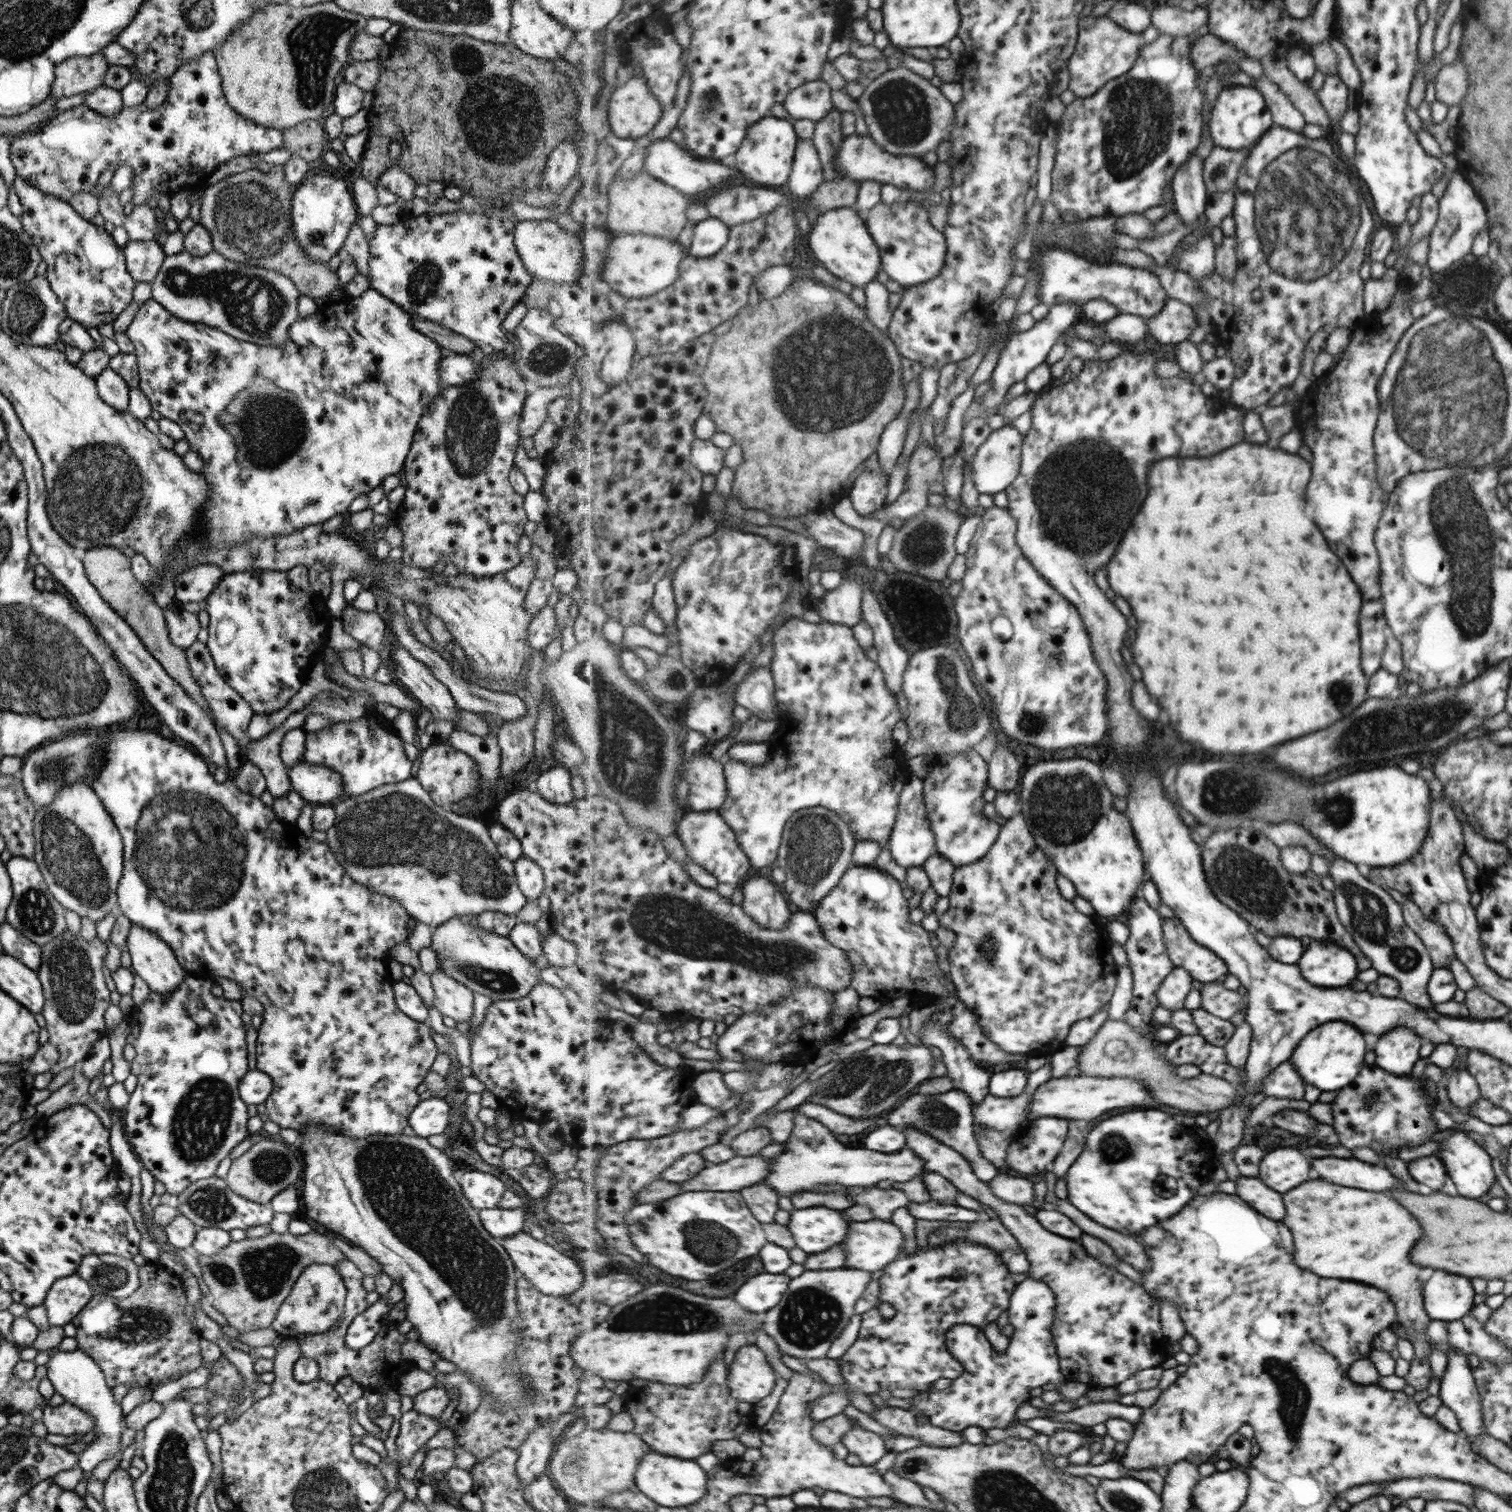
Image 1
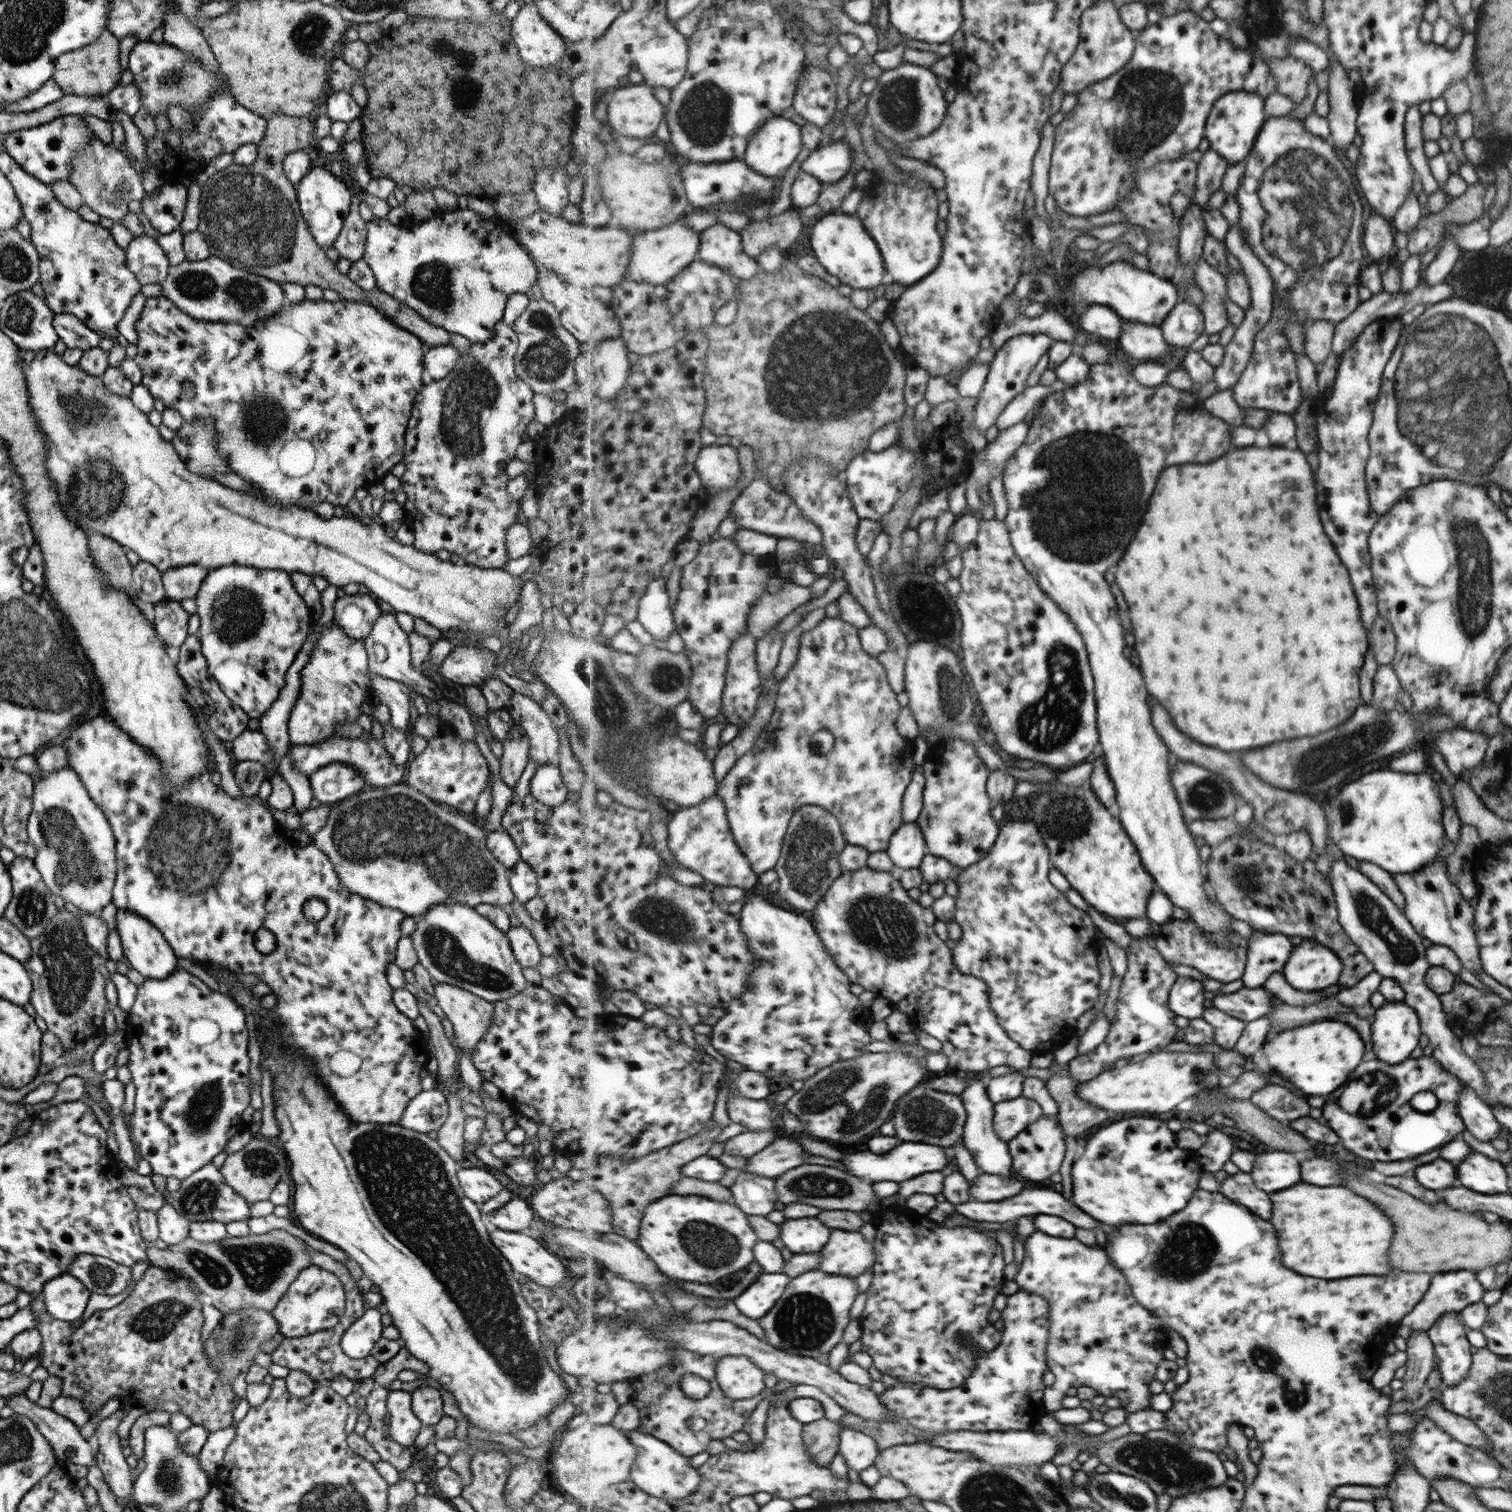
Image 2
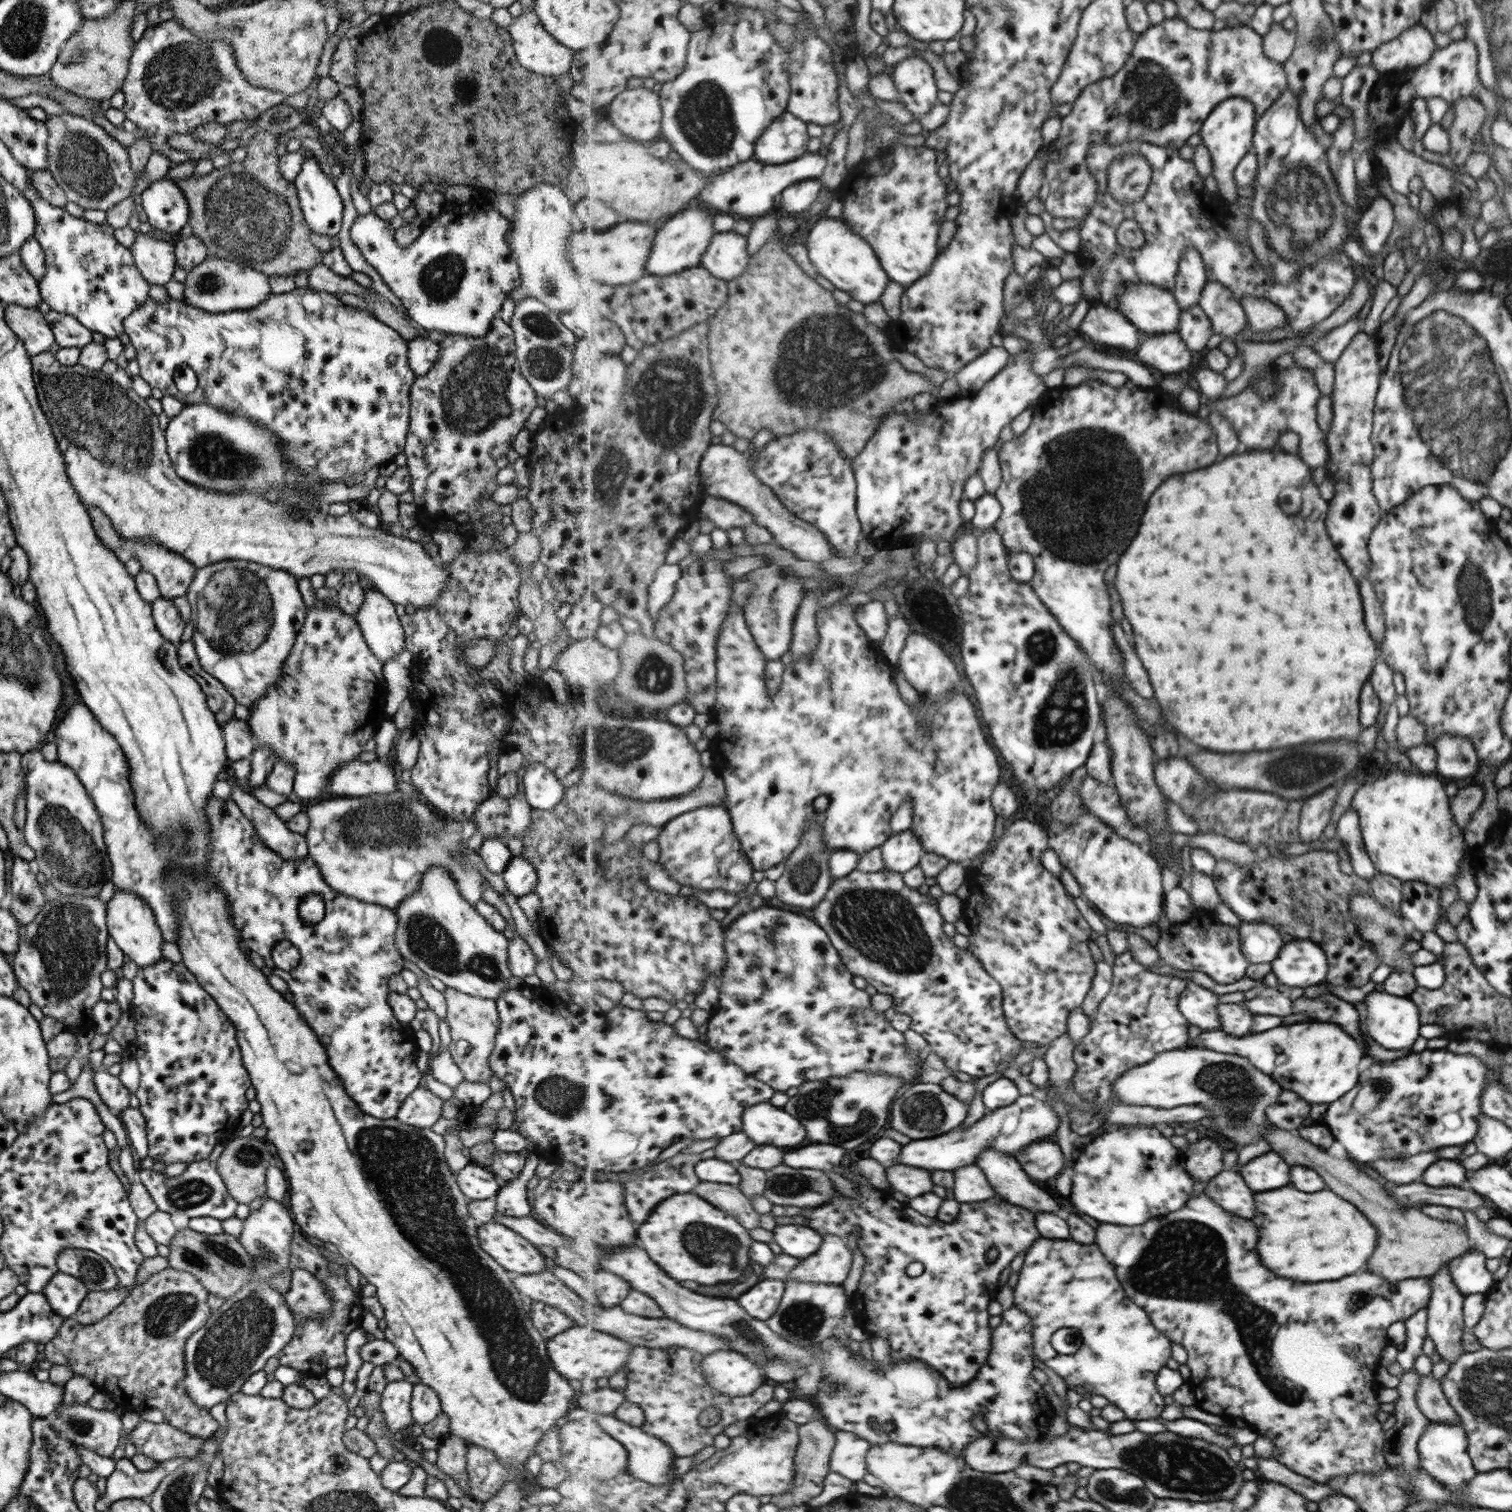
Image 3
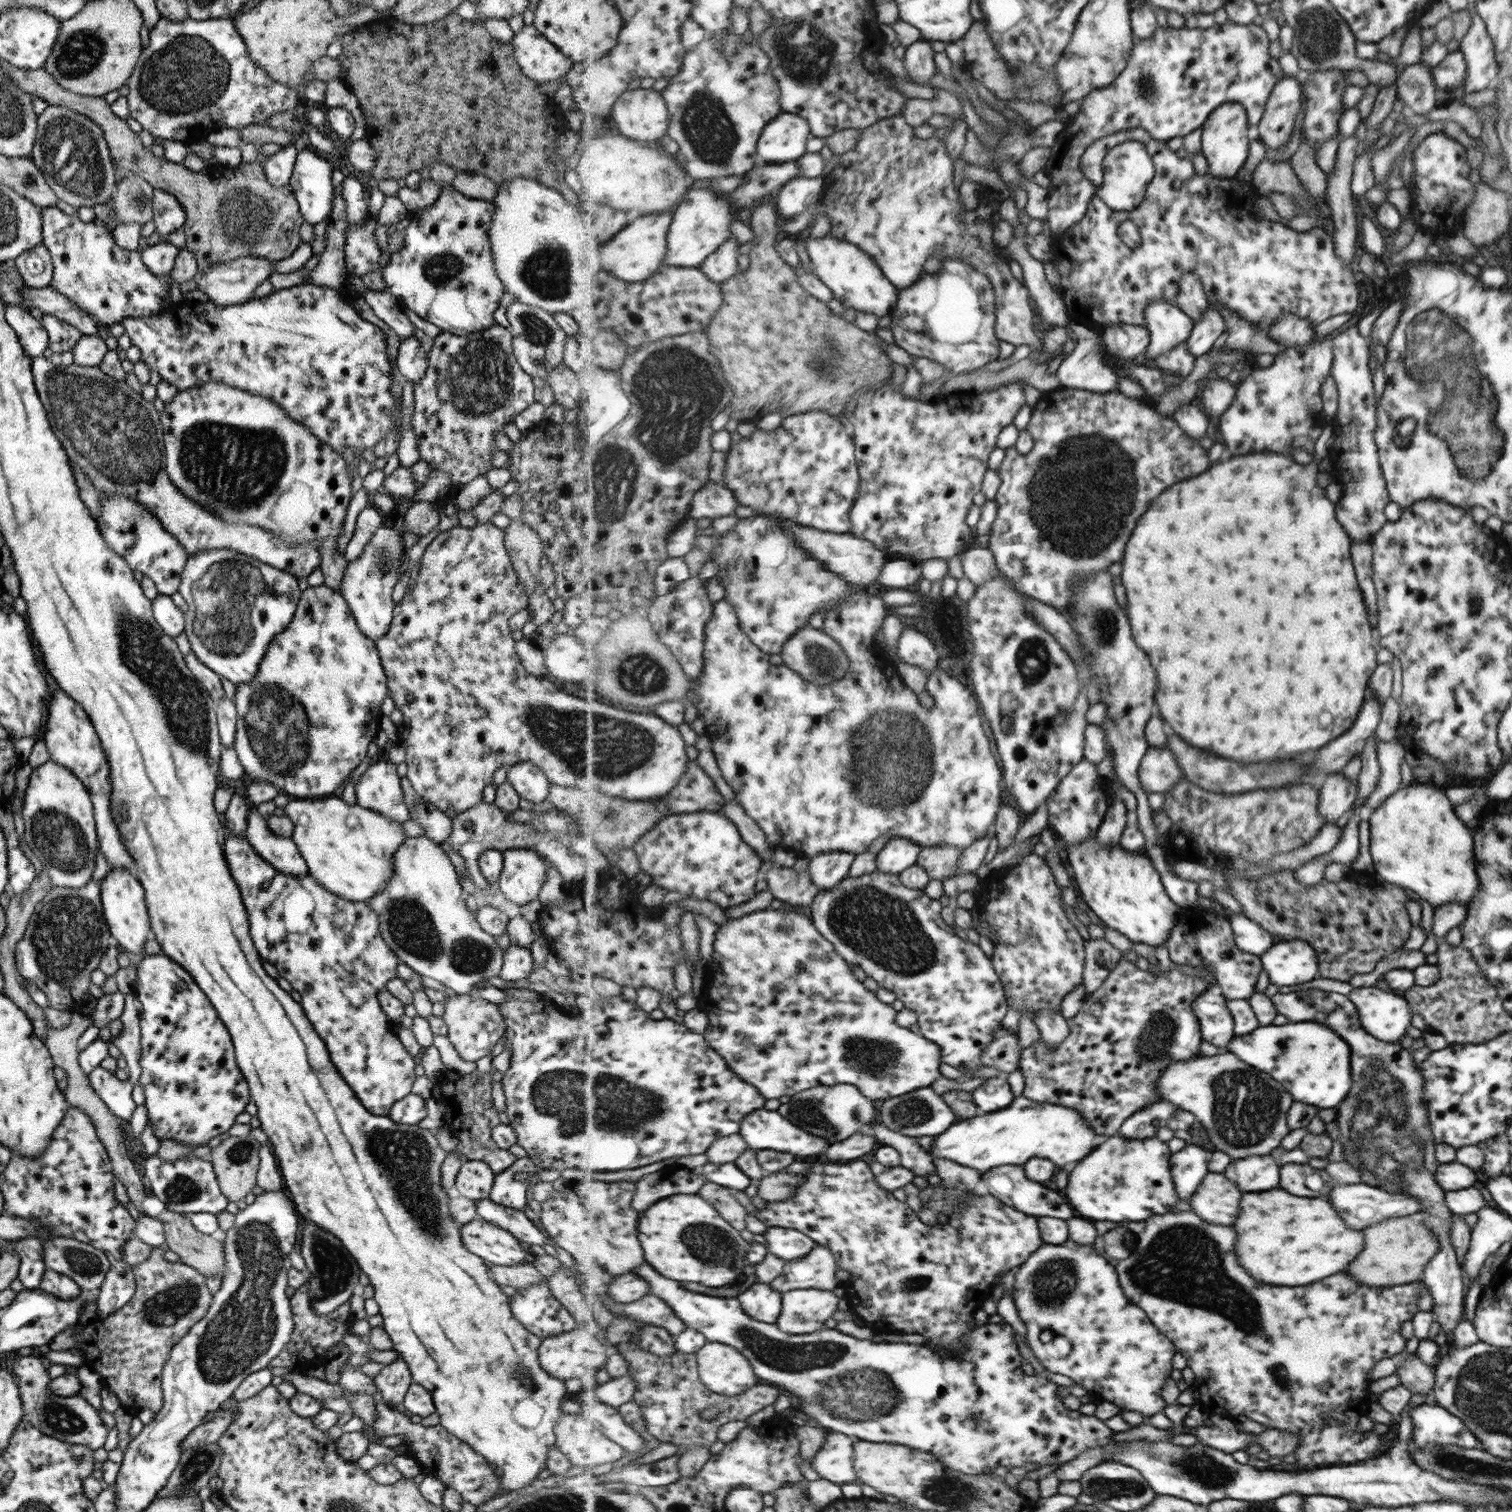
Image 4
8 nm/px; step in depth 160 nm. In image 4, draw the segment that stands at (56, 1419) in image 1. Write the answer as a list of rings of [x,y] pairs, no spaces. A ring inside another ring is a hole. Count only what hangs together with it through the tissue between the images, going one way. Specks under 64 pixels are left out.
[[[153,1247],[143,1262],[132,1266],[131,1274],[135,1281],[133,1297],[123,1307],[108,1314],[105,1320],[100,1320],[101,1324],[95,1326],[95,1334],[93,1334],[93,1324],[82,1325],[82,1331],[76,1334],[74,1332],[76,1323],[58,1332],[47,1344],[51,1350],[81,1348],[87,1354],[95,1352],[95,1356],[84,1360],[91,1360],[95,1364],[94,1371],[100,1376],[101,1384],[115,1394],[121,1406],[133,1413],[140,1408],[149,1408],[153,1413],[161,1408],[160,1374],[168,1352],[193,1326],[193,1323],[204,1318],[212,1302],[212,1296],[205,1285],[205,1277],[179,1261],[174,1263],[165,1261],[163,1253],[164,1251],[159,1247]]]

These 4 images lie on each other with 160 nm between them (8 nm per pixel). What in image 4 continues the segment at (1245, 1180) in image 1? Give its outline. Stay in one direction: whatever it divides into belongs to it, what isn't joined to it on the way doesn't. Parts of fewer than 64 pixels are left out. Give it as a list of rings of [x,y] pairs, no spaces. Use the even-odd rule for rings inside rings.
[[[1209,1174],[1190,1199],[1190,1206],[1209,1224],[1231,1226],[1241,1210],[1243,1192],[1223,1174]]]

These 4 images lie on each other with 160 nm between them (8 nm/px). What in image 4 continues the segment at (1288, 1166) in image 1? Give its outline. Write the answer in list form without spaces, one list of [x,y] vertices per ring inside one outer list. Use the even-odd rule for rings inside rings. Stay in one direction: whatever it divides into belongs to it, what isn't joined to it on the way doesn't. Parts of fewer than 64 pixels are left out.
[[[1253,1156],[1237,1160],[1231,1168],[1225,1170],[1225,1176],[1237,1182],[1243,1192],[1261,1192],[1271,1190],[1279,1182],[1279,1166],[1271,1156]]]

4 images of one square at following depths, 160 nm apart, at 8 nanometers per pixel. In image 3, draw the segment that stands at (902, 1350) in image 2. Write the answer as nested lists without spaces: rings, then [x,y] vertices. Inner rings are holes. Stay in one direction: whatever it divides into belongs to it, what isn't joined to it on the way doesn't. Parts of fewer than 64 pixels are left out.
[[[855,1184],[856,1188],[859,1188],[859,1196],[857,1198],[847,1198],[847,1196],[833,1196],[825,1206],[821,1208],[809,1208],[802,1212],[802,1216],[808,1218],[807,1227],[815,1229],[815,1231],[821,1233],[823,1237],[827,1235],[835,1235],[843,1239],[847,1239],[850,1234],[855,1232],[855,1226],[858,1226],[861,1235],[858,1241],[858,1248],[865,1256],[865,1264],[863,1266],[862,1275],[857,1286],[857,1290],[854,1293],[853,1298],[853,1309],[855,1311],[855,1317],[857,1319],[856,1324],[861,1327],[867,1334],[873,1337],[882,1337],[884,1343],[890,1348],[889,1354],[892,1360],[902,1361],[908,1359],[909,1357],[918,1358],[928,1365],[931,1365],[935,1370],[938,1370],[953,1387],[962,1387],[971,1382],[980,1372],[981,1368],[985,1366],[989,1353],[992,1349],[992,1338],[993,1338],[993,1328],[989,1326],[989,1304],[991,1301],[997,1298],[997,1292],[999,1292],[999,1278],[1003,1274],[1003,1270],[1021,1254],[1021,1252],[1027,1252],[1029,1248],[1035,1245],[1035,1240],[1041,1238],[1037,1226],[1035,1226],[1035,1214],[1033,1211],[1029,1212],[1027,1208],[1019,1207],[1004,1201],[1000,1196],[995,1196],[993,1201],[979,1201],[970,1203],[961,1203],[960,1216],[953,1222],[953,1224],[948,1224],[947,1222],[942,1222],[937,1220],[937,1218],[927,1217],[925,1215],[921,1216],[921,1213],[917,1210],[913,1210],[911,1206],[905,1206],[893,1198],[889,1194],[885,1194],[883,1190],[875,1188],[873,1184]],[[995,1248],[998,1251],[996,1258],[989,1262],[987,1260],[987,1252]],[[913,1262],[920,1262],[924,1266],[924,1271],[916,1277],[911,1277],[907,1274],[907,1268],[909,1264]]]

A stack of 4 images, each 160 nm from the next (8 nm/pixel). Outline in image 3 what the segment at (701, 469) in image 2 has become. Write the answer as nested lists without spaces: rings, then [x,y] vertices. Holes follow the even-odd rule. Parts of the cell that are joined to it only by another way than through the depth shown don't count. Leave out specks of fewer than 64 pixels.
[[[715,444],[709,447],[702,459],[702,475],[707,495],[719,497],[741,506],[754,514],[756,524],[770,531],[775,540],[787,550],[793,551],[801,560],[819,563],[836,557],[834,546],[816,526],[799,518],[781,502],[773,490],[761,482],[750,467],[751,455],[738,452],[731,445]]]

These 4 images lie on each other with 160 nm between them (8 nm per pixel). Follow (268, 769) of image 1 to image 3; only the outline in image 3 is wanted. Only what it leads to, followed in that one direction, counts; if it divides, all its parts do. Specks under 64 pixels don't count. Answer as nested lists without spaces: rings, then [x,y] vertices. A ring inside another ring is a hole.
[[[231,720],[229,724],[223,724],[220,731],[226,759],[232,762],[248,759],[249,754],[256,748],[257,741],[253,739],[249,727],[243,720]]]

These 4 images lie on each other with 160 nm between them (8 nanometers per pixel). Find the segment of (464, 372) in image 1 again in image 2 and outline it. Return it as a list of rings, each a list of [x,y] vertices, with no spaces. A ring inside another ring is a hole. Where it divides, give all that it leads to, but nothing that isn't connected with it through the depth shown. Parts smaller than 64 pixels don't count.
[[[450,344],[428,347],[421,355],[425,379],[436,381],[448,374],[460,353]]]

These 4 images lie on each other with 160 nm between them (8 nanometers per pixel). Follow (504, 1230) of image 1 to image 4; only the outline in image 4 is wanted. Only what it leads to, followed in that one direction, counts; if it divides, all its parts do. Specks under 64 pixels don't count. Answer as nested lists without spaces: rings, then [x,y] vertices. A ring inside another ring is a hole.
[[[526,1157],[515,1160],[511,1166],[499,1174],[494,1174],[488,1199],[505,1208],[525,1211],[525,1192],[534,1182],[535,1170],[535,1165]]]

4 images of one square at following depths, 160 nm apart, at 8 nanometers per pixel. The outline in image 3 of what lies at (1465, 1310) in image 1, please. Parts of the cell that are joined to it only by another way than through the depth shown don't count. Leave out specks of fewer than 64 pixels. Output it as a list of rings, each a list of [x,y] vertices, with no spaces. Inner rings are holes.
[[[1473,1247],[1447,1262],[1453,1284],[1458,1288],[1458,1292],[1463,1298],[1469,1294],[1485,1294],[1495,1284],[1495,1281],[1491,1279],[1491,1273],[1485,1268],[1485,1261],[1483,1253]],[[1426,1309],[1417,1310],[1417,1313],[1403,1321],[1405,1326],[1405,1336],[1403,1350],[1396,1354],[1396,1361],[1402,1374],[1405,1374],[1412,1368],[1413,1360],[1418,1354],[1421,1354],[1421,1344],[1426,1337]]]

